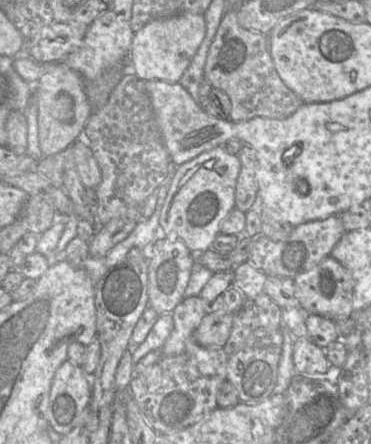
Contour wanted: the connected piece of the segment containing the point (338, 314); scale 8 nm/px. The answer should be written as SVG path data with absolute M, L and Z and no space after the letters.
M331 256L325 257L312 269L293 278L295 297L306 314L315 314L339 321L350 317L353 309L353 279L343 265Z

